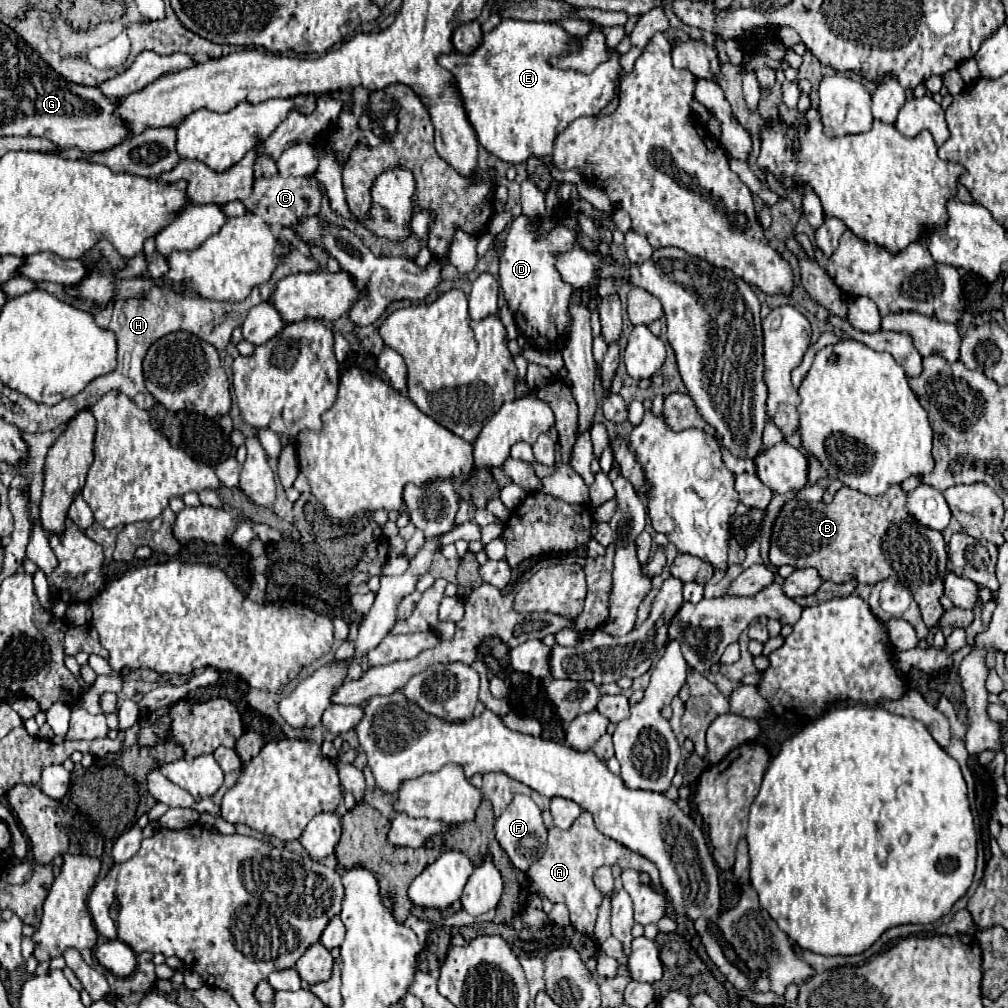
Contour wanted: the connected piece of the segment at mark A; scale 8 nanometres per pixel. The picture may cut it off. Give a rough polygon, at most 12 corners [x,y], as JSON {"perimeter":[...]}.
{"perimeter":[[589,812],[549,830],[547,852],[527,870],[533,892],[563,902],[571,924],[593,936],[605,864],[657,866],[603,836]]}

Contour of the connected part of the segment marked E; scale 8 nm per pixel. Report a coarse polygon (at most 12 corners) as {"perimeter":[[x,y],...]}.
{"perimeter":[[503,18],[455,76],[481,146],[549,156],[619,92],[621,54],[591,74],[555,22]]}

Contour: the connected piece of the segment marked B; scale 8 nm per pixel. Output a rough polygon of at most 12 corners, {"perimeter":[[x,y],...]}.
{"perimeter":[[841,486],[789,500],[771,566],[911,588],[927,628],[943,616],[943,534],[907,492]]}

